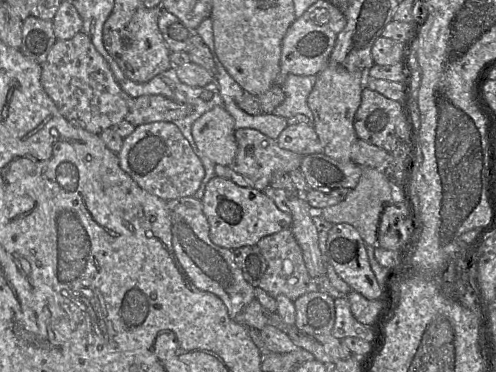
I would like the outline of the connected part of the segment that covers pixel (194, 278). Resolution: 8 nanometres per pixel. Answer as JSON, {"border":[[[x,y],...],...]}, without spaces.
{"border":[[[194,196],[181,197],[166,202],[172,231],[172,245],[179,264],[194,286],[218,296],[225,304],[228,315],[240,322],[240,313],[255,299],[254,289],[233,260],[232,250],[214,244],[210,239],[209,222],[203,212],[202,202]]]}

